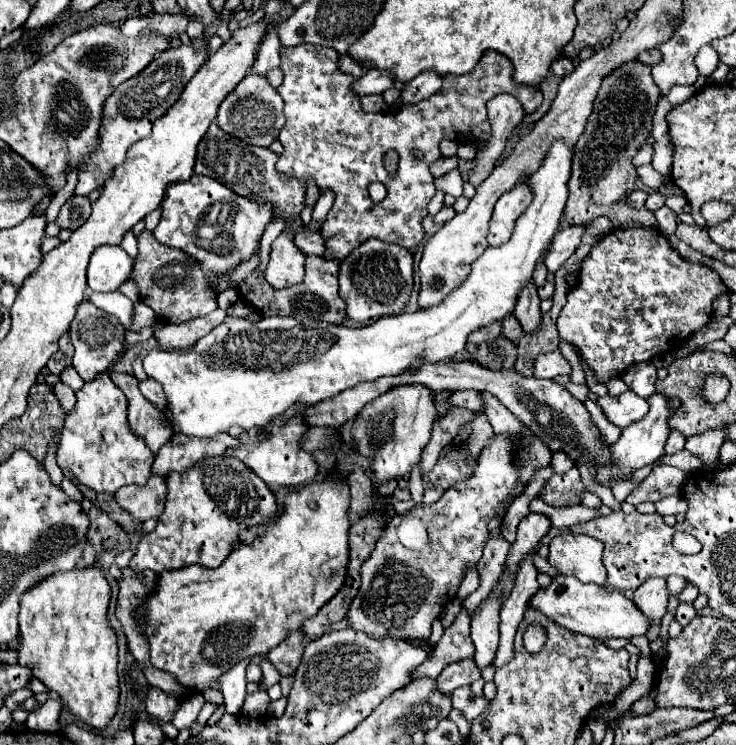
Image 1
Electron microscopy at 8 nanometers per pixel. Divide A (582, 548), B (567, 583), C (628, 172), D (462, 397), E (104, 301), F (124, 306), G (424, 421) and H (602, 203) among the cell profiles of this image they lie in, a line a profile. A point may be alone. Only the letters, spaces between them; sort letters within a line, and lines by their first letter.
A
B
C H
D
E F
G

